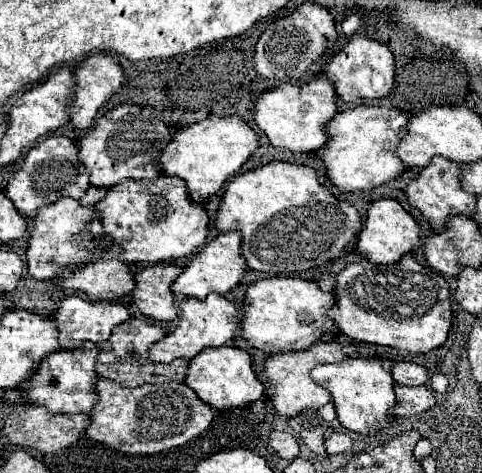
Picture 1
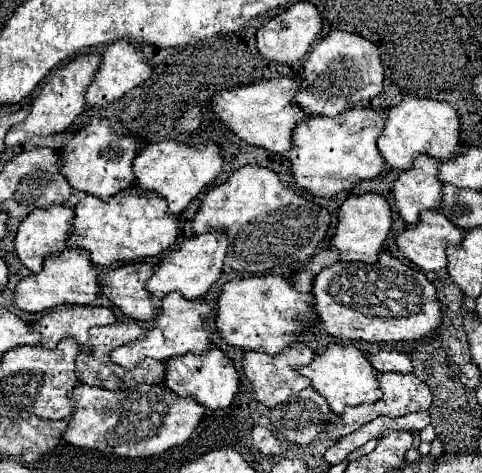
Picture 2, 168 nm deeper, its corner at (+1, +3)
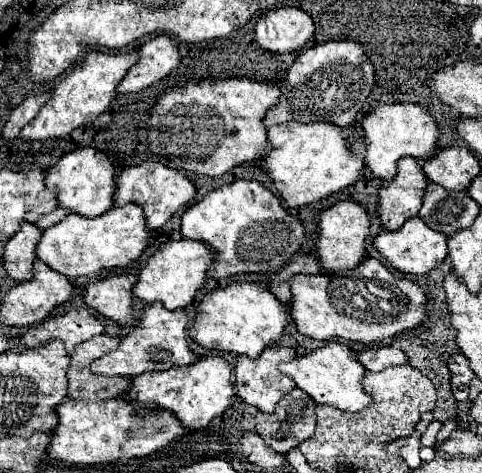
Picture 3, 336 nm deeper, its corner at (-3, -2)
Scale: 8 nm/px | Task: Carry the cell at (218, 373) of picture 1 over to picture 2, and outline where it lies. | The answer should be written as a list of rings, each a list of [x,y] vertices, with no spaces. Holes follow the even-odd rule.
[[[212,348],[204,354],[184,354],[166,360],[166,374],[164,374],[164,386],[170,388],[174,394],[186,398],[190,396],[198,404],[202,404],[208,410],[218,410],[230,406],[232,398],[238,392],[238,370],[234,368],[234,362],[224,356],[222,350]]]

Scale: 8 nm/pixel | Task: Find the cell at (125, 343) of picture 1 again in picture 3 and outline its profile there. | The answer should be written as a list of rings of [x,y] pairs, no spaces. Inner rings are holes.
[[[94,335],[92,339],[78,345],[78,349],[70,355],[72,363],[68,369],[68,397],[78,401],[104,401],[114,399],[130,389],[132,377],[104,377],[90,373],[92,361],[118,349],[120,337],[110,335]]]

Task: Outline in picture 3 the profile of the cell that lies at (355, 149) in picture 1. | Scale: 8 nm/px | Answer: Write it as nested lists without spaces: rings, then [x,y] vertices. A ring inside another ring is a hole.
[[[298,123],[270,127],[268,137],[272,151],[262,159],[264,171],[274,181],[278,193],[288,203],[288,207],[310,205],[326,199],[332,193],[356,183],[364,175],[366,145],[362,141],[360,129],[354,125],[338,127],[332,123]]]

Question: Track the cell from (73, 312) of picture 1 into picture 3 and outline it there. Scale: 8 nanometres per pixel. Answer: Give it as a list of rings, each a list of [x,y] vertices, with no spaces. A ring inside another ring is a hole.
[[[70,309],[62,315],[50,315],[40,325],[30,327],[24,333],[24,343],[30,349],[38,349],[52,339],[62,339],[68,355],[72,355],[76,345],[104,331],[104,323],[96,315],[90,315],[88,309]]]

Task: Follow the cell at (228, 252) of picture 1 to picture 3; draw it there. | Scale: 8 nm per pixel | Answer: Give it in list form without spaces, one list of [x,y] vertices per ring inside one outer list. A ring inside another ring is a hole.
[[[180,239],[180,241],[164,243],[142,267],[138,283],[134,285],[134,295],[146,303],[160,301],[166,309],[182,309],[190,305],[194,295],[204,287],[208,269],[214,263],[214,259],[216,253],[208,249],[206,243],[200,241]]]

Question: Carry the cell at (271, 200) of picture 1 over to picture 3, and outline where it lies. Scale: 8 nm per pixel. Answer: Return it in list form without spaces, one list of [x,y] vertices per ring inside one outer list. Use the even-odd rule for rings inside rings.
[[[238,179],[208,193],[182,215],[182,235],[210,245],[216,251],[216,261],[210,267],[210,277],[224,279],[236,273],[266,273],[282,267],[304,245],[300,239],[300,219],[290,215],[280,199],[262,183]]]

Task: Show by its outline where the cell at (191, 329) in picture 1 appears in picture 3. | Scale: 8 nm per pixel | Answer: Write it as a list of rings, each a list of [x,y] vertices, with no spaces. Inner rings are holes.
[[[152,303],[144,309],[140,325],[134,327],[134,331],[126,337],[122,337],[120,347],[116,351],[110,351],[102,355],[98,361],[94,361],[92,371],[98,375],[130,375],[138,377],[146,371],[164,371],[174,365],[190,365],[198,357],[190,351],[190,337],[188,337],[188,315],[178,311],[164,309],[162,303]]]

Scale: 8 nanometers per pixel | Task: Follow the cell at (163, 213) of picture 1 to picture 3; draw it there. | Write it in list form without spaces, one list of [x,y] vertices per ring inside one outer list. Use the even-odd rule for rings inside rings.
[[[128,203],[124,207],[112,207],[110,211],[88,219],[78,213],[70,213],[58,225],[44,231],[42,241],[38,243],[36,255],[54,271],[76,279],[82,275],[92,275],[100,269],[126,267],[150,247],[154,241],[152,231],[146,227],[144,211],[140,205]]]

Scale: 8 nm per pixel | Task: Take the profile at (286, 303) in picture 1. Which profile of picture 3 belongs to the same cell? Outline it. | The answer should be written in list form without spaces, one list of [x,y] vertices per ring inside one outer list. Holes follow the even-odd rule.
[[[232,283],[214,289],[202,299],[196,321],[190,327],[190,337],[206,349],[258,357],[270,343],[280,341],[288,321],[290,309],[286,303],[280,303],[270,289],[264,289],[258,283]]]

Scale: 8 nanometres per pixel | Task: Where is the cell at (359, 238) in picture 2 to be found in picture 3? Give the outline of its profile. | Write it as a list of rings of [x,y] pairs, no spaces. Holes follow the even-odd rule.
[[[342,201],[332,207],[326,207],[318,219],[318,239],[314,239],[316,253],[320,257],[320,265],[324,273],[340,273],[354,269],[366,257],[364,241],[370,233],[370,215],[366,205],[356,201]]]

